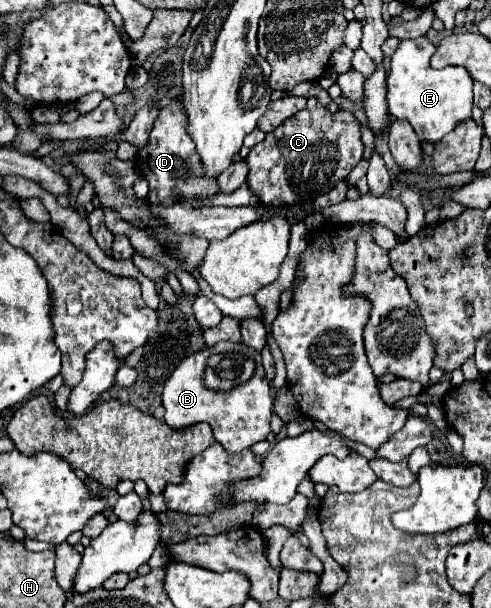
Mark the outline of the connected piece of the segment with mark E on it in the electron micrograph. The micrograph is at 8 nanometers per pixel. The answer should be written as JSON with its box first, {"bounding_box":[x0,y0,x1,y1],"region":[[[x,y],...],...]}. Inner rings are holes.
{"bounding_box":[387,36,473,144],"region":[[[421,36],[417,40],[403,40],[391,58],[387,78],[387,102],[389,114],[395,120],[407,120],[419,140],[437,144],[445,134],[455,130],[457,124],[471,118],[473,110],[473,78],[461,66],[447,66],[433,70],[429,56],[433,56],[435,44]]]}

